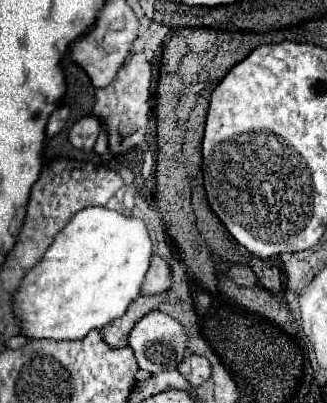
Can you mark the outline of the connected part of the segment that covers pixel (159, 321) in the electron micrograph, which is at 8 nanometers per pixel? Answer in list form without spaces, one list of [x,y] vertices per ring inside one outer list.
[[[150,311],[140,319],[140,323],[132,327],[128,335],[128,347],[136,355],[138,369],[148,371],[148,373],[160,373],[168,369],[170,365],[176,367],[186,357],[186,335],[184,335],[182,325],[174,321],[170,315],[160,313],[160,311]]]

